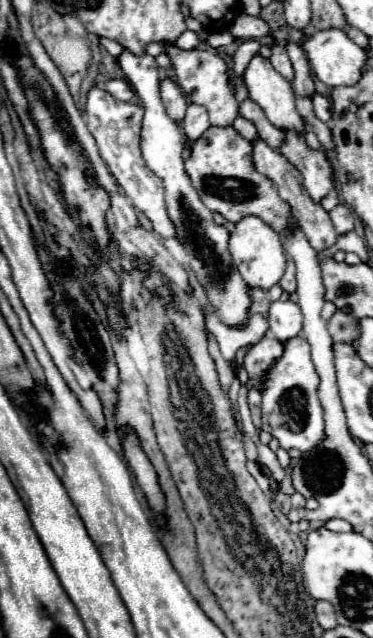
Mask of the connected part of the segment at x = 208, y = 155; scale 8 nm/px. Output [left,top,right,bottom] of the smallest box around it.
[185,128,293,236]

